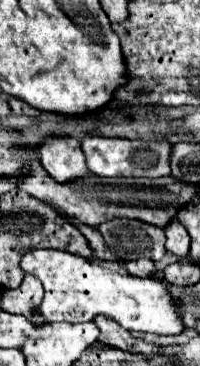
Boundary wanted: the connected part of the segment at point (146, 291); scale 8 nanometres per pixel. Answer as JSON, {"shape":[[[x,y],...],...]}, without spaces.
{"shape":[[[34,249],[26,253],[20,261],[20,269],[42,281],[44,299],[34,313],[42,315],[48,323],[86,323],[92,321],[96,315],[106,315],[124,329],[158,335],[178,335],[184,331],[182,317],[180,311],[174,307],[172,295],[158,281],[140,279],[132,275],[118,275],[104,267],[90,265],[78,255],[58,249]]]}

